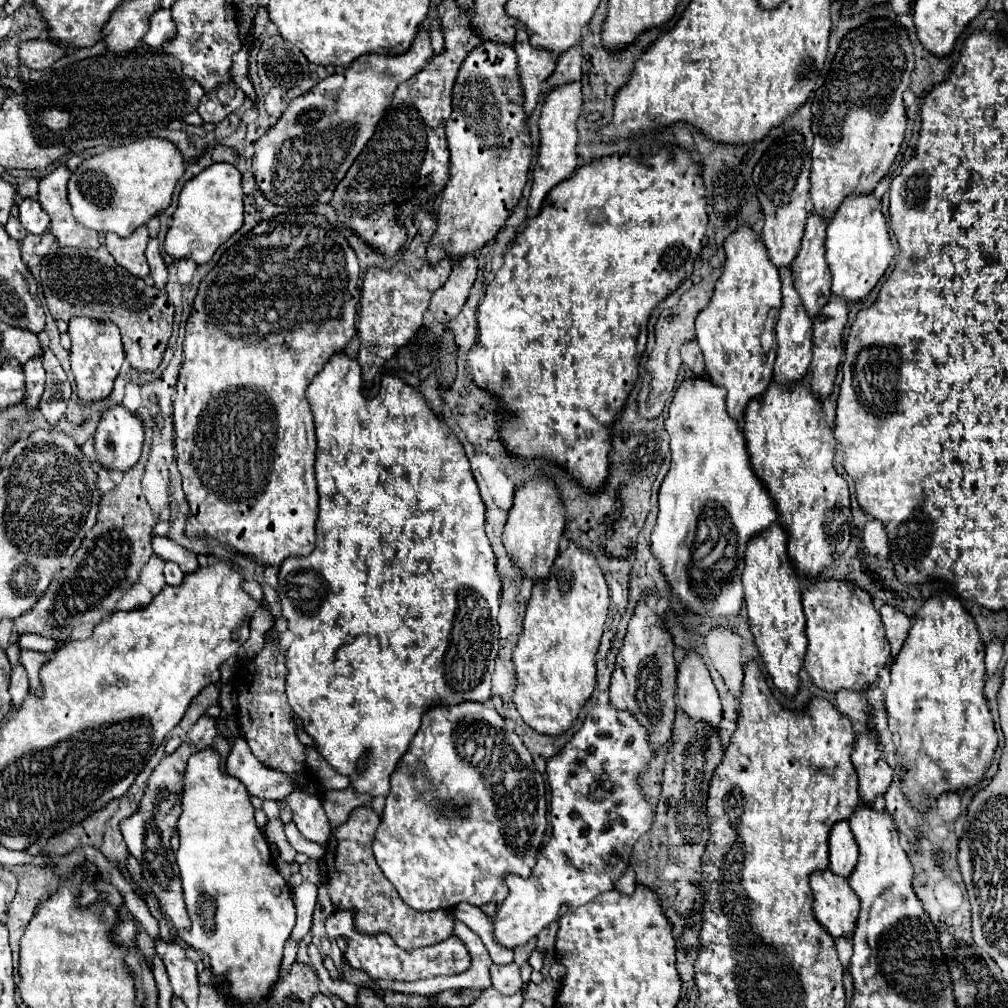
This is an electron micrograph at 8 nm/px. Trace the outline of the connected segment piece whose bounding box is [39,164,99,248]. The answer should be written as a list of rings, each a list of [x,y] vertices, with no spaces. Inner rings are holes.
[[[67,166],[55,168],[51,174],[39,180],[39,204],[51,218],[51,232],[59,246],[77,248],[97,248],[99,234],[95,230],[77,224],[69,200],[67,200],[67,180],[71,170]]]

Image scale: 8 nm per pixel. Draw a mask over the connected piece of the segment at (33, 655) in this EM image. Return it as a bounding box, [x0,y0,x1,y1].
[21,650,47,692]

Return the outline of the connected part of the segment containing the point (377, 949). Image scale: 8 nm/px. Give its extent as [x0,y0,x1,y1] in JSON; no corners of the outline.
[325,912,471,980]

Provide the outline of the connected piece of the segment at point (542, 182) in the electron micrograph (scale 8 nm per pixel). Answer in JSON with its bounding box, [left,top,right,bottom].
[529,82,583,214]

